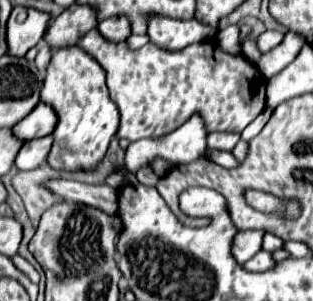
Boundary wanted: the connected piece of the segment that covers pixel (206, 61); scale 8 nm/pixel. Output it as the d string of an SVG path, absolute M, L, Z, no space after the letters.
M92 29L82 37L78 47L82 47L88 55L92 55L108 73L110 99L118 105L120 111L120 129L116 133L116 137L120 139L138 141L146 137L168 135L172 129L188 121L188 117L192 117L194 113L200 113L200 117L206 121L208 131L242 133L266 107L266 79L262 77L262 73L244 55L226 53L216 39L194 43L180 51L166 51L154 43L130 51L128 45L106 41L98 33L98 29Z

